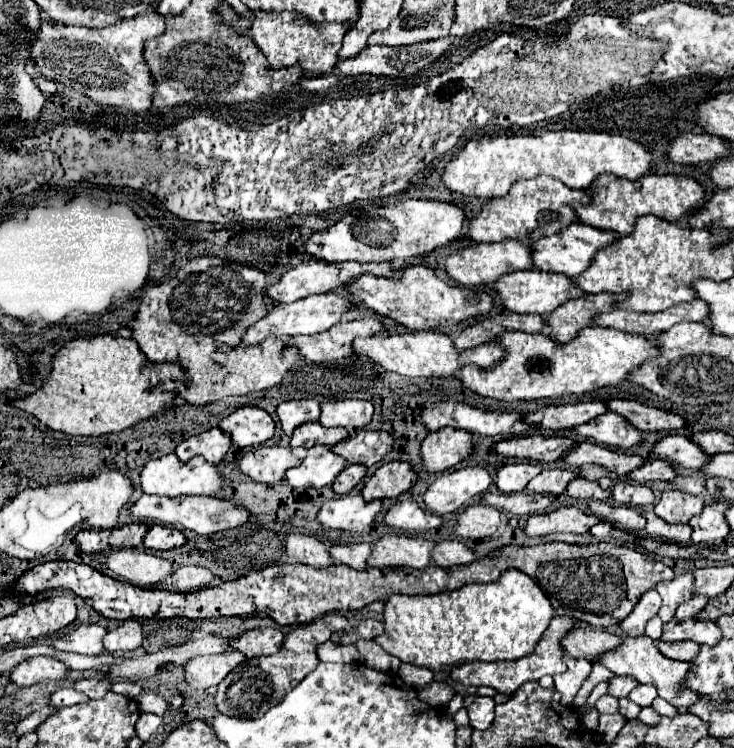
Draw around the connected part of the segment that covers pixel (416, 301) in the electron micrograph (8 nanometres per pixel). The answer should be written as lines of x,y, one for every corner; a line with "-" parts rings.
408,266
400,280
364,274
348,286
348,292
358,298
356,304
368,306
374,312
388,316
410,330
432,330
438,326
456,326
474,316
486,316
494,310
494,298
488,292
468,290
464,286
450,286
440,280
432,268

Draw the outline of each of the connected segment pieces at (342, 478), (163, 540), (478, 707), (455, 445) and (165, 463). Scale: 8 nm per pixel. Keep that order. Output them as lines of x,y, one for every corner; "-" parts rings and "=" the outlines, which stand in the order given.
348,464
338,476
336,476
336,480
334,480
334,484
332,484
332,488
334,488
334,492
336,494
348,494
362,478
364,478
364,474
366,474
366,466
356,466
356,464
=
154,524
148,528
146,536
144,536
144,546
150,550
170,550
170,548
178,548
186,542
184,534
172,526
160,526
=
478,696
470,706
468,706
468,716
470,716
470,726
474,730
486,730
492,720
494,720
494,700
488,696
=
456,428
430,432
422,442
420,458
426,472
444,472
456,466
472,452
472,434
=
168,454
144,464
140,472
140,484
146,494
156,496
172,496
172,498
181,495
212,496
222,488
222,478
216,466
210,466
202,456
196,456
187,464
182,464
175,454

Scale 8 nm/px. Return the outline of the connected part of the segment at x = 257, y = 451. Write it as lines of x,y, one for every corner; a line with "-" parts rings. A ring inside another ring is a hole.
258,446
244,452
240,458
240,470
264,484
278,484
284,478
284,472
296,464
300,464
300,460
292,456
290,448
282,446

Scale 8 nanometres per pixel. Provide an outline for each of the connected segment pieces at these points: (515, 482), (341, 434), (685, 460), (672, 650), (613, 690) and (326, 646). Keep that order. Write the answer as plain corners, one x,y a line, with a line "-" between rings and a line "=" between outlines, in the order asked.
508,462
498,468
496,486
500,492
506,492
506,494
520,492
540,472
542,472
542,466
534,462
=
306,422
294,430
290,446
292,448
296,448
296,446
312,448
316,444
334,446
334,444
342,442
346,436
348,436
348,432
344,428
324,428
318,422
=
666,434
654,444
654,454
670,462
672,466
682,466
682,468
694,468
698,470
700,466
706,464
708,456
686,436
680,434
=
658,642
658,650
672,660
692,662
696,660
696,652
700,652
700,646
696,642
=
614,676
608,682
608,694
614,698
624,698
628,696
634,688
638,688
638,680
630,678
630,676
=
324,642
318,646
318,658
322,662
336,662
340,660
340,644
334,644
334,642

